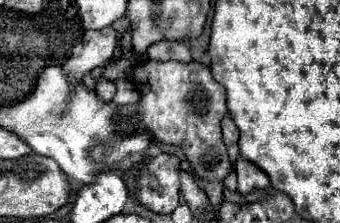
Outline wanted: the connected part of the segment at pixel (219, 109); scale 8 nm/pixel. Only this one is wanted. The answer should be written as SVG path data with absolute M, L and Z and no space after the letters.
M147 60L145 64L141 64L135 74L133 74L133 84L137 86L137 90L143 94L143 100L137 104L137 112L135 116L129 120L133 124L133 130L147 130L155 144L167 144L167 146L179 146L183 148L187 160L191 162L191 168L195 170L197 178L203 180L217 180L223 182L229 172L231 172L231 162L227 158L227 150L225 144L221 140L221 118L227 112L225 106L225 90L221 88L221 84L217 84L211 76L211 70L203 64L191 62L191 64L179 64L179 62L153 62Z

